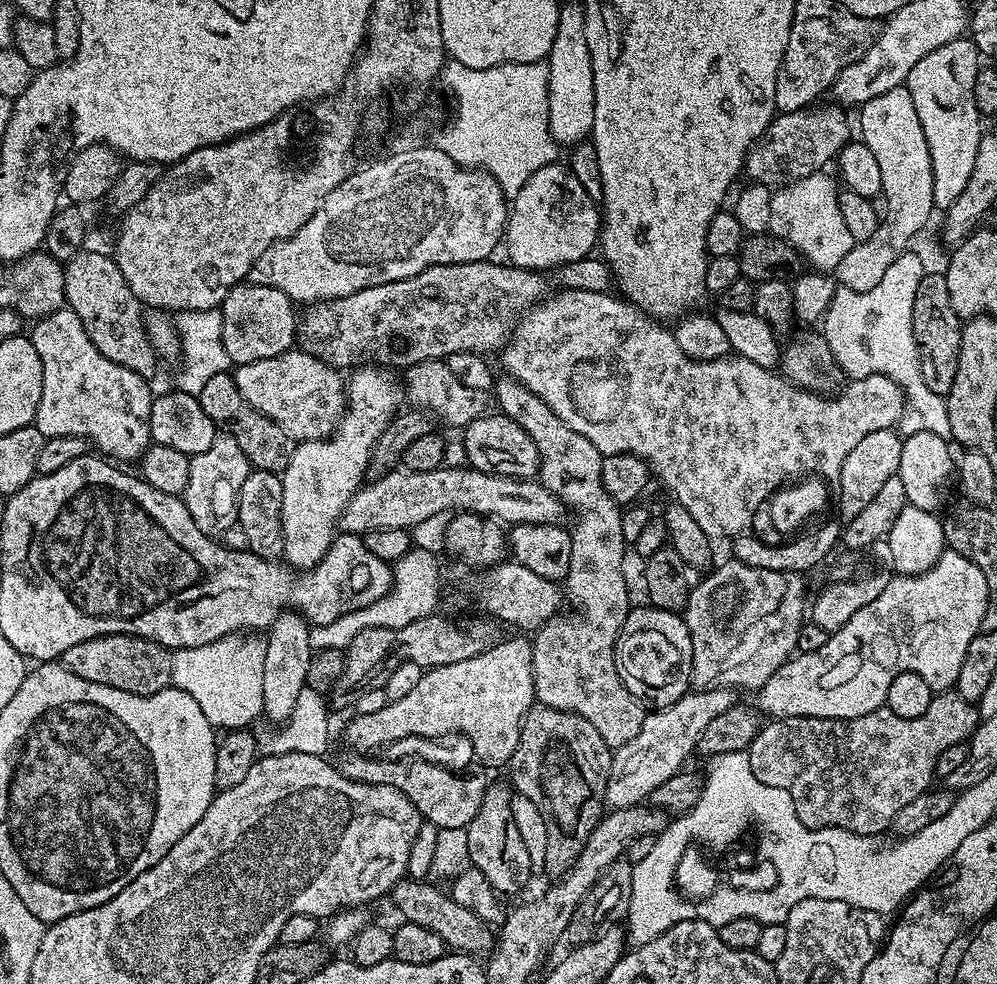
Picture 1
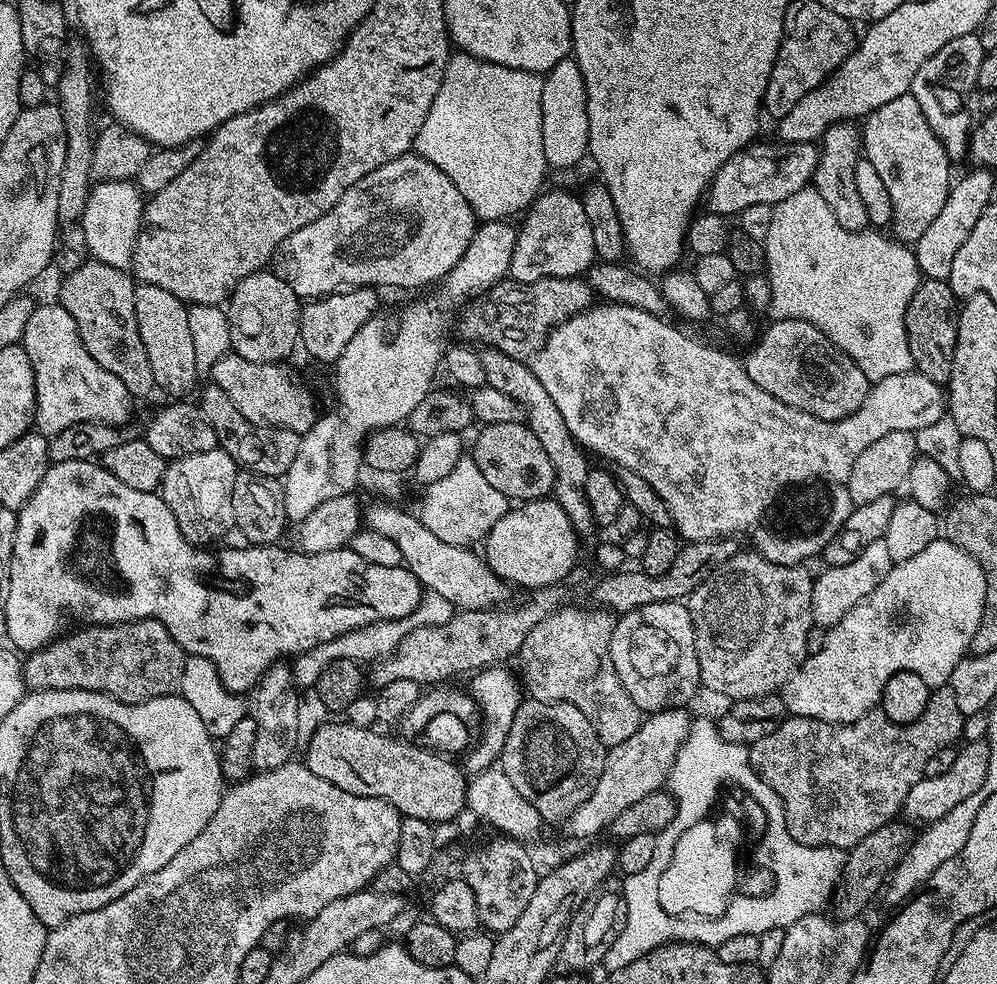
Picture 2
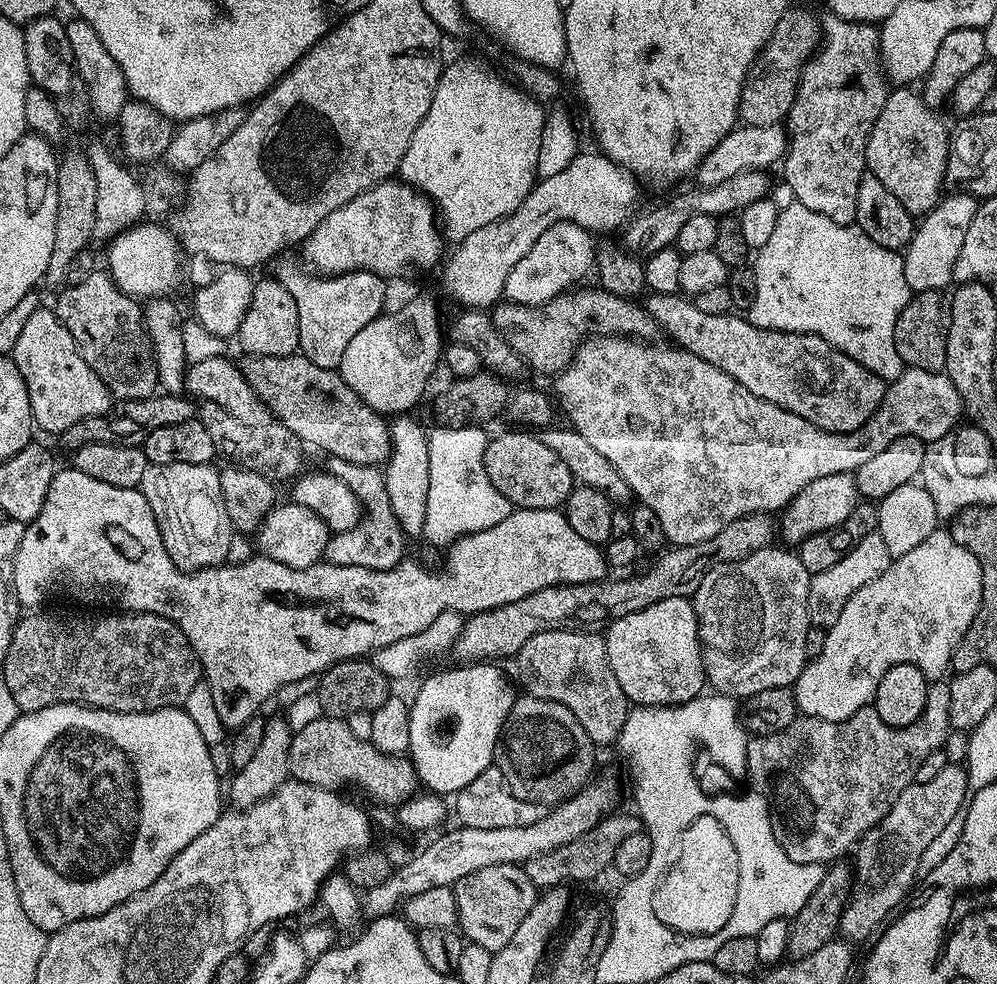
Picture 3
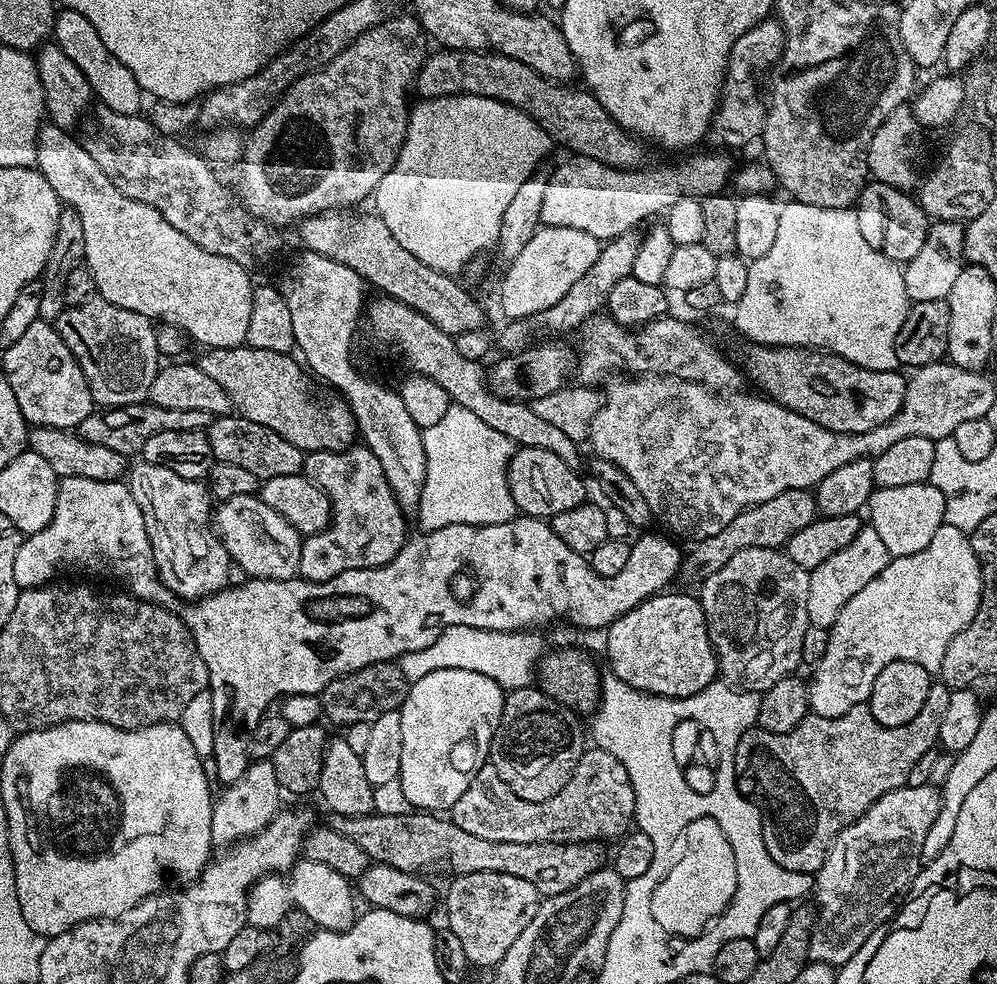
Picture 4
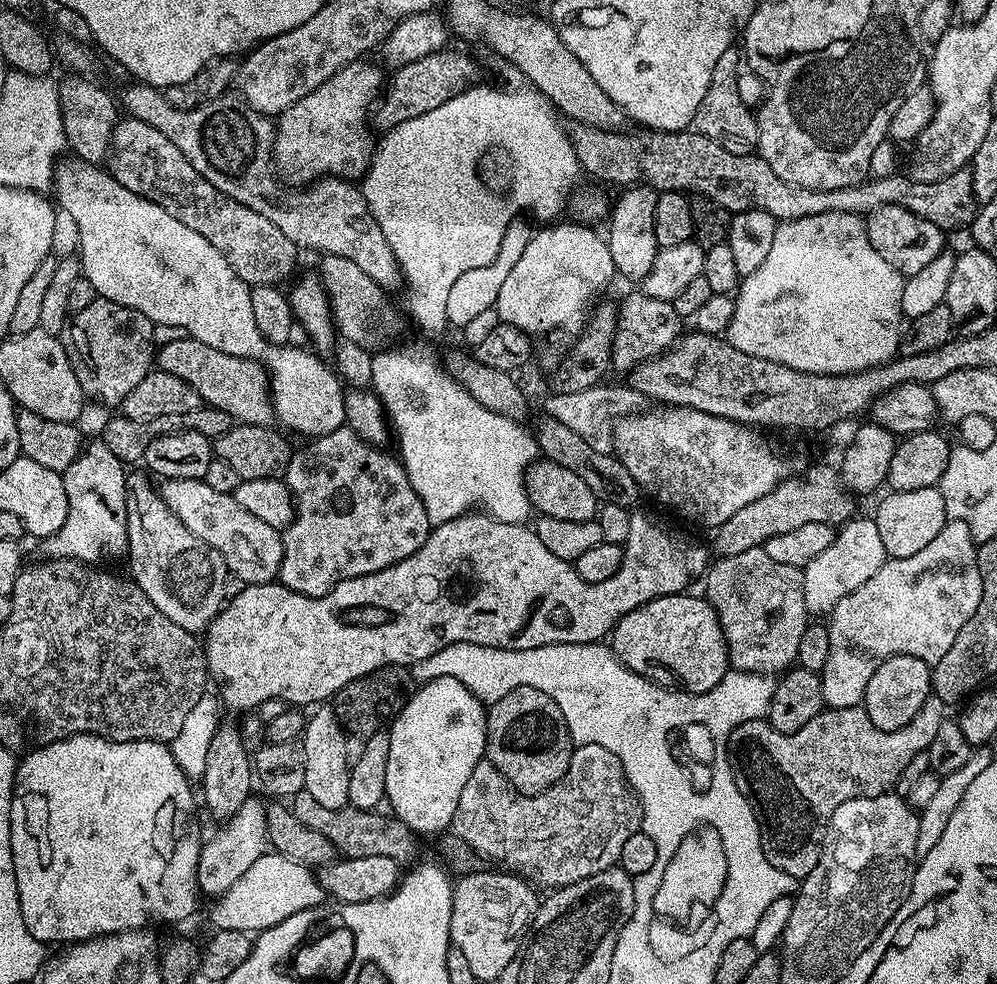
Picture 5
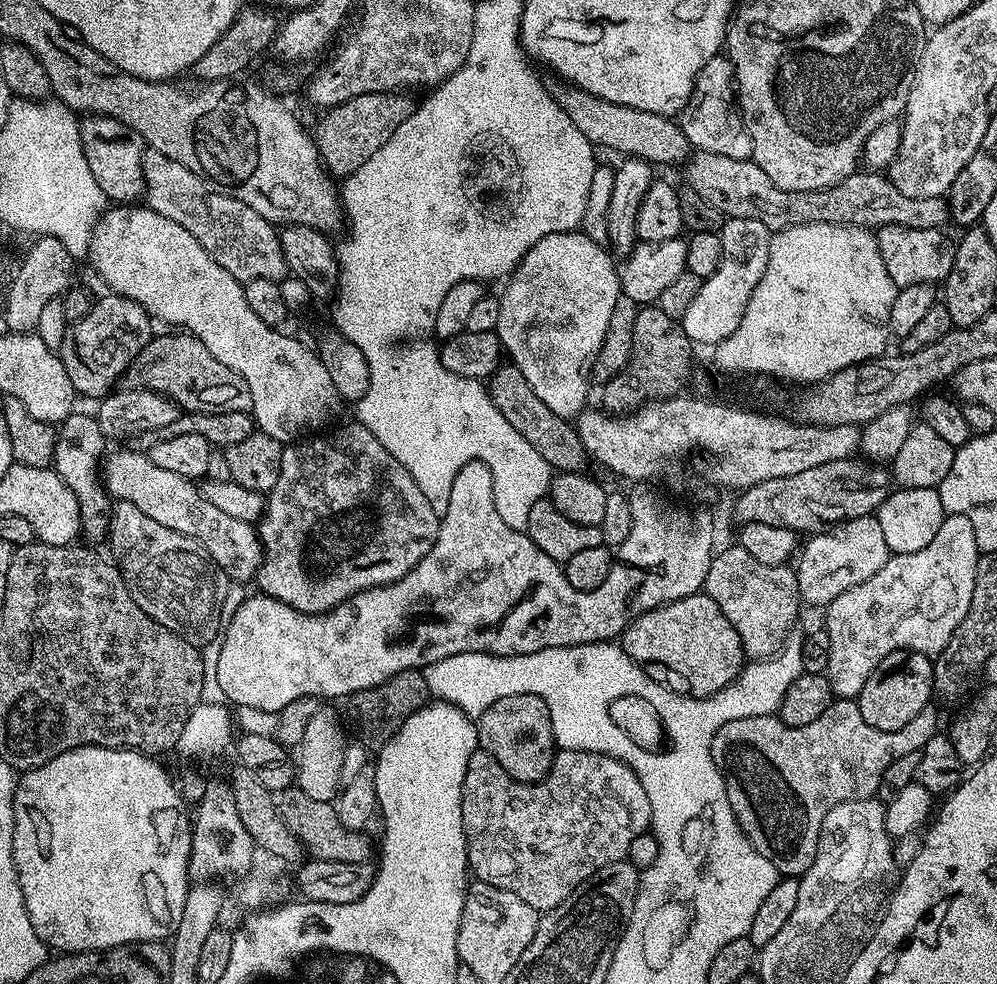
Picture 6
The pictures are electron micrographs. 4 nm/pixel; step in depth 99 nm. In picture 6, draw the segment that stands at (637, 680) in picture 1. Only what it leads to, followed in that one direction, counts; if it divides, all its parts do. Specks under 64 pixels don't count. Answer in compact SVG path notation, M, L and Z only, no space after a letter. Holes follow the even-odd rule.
M707 594L687 596L661 608L643 612L637 620L631 620L619 637L618 643L629 658L638 664L654 682L667 684L671 692L680 692L683 696L713 696L718 690L734 682L743 670L746 657L744 647L738 638L738 630L730 626L726 614L718 610L718 602Z

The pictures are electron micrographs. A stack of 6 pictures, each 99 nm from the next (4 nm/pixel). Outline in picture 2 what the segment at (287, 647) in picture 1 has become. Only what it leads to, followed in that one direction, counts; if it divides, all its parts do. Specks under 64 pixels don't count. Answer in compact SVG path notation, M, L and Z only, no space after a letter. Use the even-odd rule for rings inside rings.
M281 662L268 667L250 693L250 715L258 726L254 737L252 766L256 772L269 772L289 763L301 743L298 736L298 708L301 693L292 677L291 667ZM252 699L252 700L251 700Z

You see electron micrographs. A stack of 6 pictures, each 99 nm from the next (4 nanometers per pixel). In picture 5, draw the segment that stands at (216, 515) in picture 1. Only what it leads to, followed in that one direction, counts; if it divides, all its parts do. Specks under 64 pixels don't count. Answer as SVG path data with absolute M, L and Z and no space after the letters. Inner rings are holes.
M143 471L140 472L134 473L133 476L131 473L126 480L128 485L126 561L128 560L129 568L127 571L130 573L131 580L142 590L142 594L146 594L146 598L150 598L150 602L154 602L154 606L158 606L158 610L162 610L162 614L170 618L170 622L178 622L182 630L190 630L197 634L203 633L226 603L224 587L227 586L228 580L230 581L228 567L222 554L218 554L218 550L203 544L193 532L186 530L186 526L182 526L182 522L168 509L162 497L148 485L149 477Z

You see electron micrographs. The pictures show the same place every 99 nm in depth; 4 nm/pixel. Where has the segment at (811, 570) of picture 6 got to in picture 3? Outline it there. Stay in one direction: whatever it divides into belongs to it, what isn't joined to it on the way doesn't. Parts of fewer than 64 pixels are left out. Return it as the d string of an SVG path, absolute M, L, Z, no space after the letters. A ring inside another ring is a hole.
M874 531L866 534L848 552L842 553L842 559L834 562L827 570L822 570L822 574L810 575L810 590L806 594L806 610L808 611L808 622L813 628L823 628L825 630L834 626L838 622L838 614L846 610L846 602L862 590L862 586L867 586L878 578L878 574L886 574L886 570L892 565L893 556L889 548L886 547L886 541L882 539L880 531Z

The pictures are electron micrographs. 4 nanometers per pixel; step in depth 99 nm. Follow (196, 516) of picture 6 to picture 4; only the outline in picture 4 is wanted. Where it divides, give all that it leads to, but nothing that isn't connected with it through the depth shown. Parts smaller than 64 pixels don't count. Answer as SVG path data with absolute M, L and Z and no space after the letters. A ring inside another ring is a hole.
M238 494L223 501L214 512L214 531L226 546L228 557L248 578L291 580L300 571L304 540L282 514L272 510L259 495Z

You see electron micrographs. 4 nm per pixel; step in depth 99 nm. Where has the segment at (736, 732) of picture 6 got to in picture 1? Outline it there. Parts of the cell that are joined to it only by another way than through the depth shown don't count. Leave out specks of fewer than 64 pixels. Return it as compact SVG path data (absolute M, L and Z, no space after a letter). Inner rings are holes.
M955 690L941 692L933 695L930 707L926 709L926 714L921 714L919 718L898 718L887 706L874 710L862 718L853 720L831 720L830 718L810 718L809 716L799 716L798 718L772 718L761 727L758 738L748 747L747 754L750 758L750 770L754 770L754 778L758 782L766 782L766 786L778 786L778 790L786 790L794 802L794 810L798 814L798 822L807 828L841 828L850 830L859 836L879 837L880 832L888 832L892 826L894 814L902 810L908 803L914 802L918 794L929 791L933 787L932 780L936 776L938 758L942 755L942 750L950 746L958 746L972 739L972 732L981 721L977 705L970 700L964 700Z

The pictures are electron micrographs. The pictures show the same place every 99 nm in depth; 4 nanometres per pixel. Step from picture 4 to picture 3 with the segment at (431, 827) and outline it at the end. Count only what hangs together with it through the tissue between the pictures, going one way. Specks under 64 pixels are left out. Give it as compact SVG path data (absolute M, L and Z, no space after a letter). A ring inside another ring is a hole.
M631 811L619 812L605 815L598 826L594 826L594 830L586 830L582 838L574 838L574 842L566 842L566 846L558 846L558 850L550 850L548 854L538 854L538 858L530 858L522 865L526 878L534 882L537 890L547 890L571 885L571 880L592 880L604 871L609 871L615 862L615 850L618 846L626 838L642 830L639 815Z

